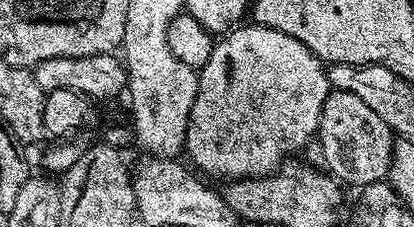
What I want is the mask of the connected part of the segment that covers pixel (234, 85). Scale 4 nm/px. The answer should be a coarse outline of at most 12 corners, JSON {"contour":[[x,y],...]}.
{"contour":[[252,23],[199,70],[192,168],[264,177],[316,138],[326,62]]}

